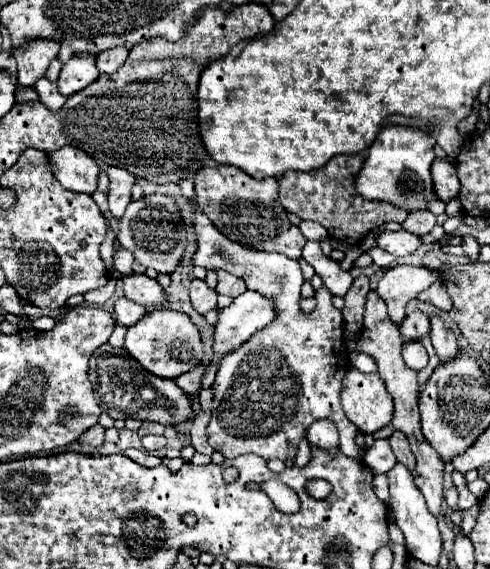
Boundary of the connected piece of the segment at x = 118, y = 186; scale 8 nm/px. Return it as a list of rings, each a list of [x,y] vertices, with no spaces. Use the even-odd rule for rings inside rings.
[[[110,167],[108,171],[110,177],[110,191],[108,191],[108,207],[115,219],[120,220],[128,203],[132,201],[130,189],[134,185],[134,177],[128,175],[128,171],[122,171],[118,167]]]

